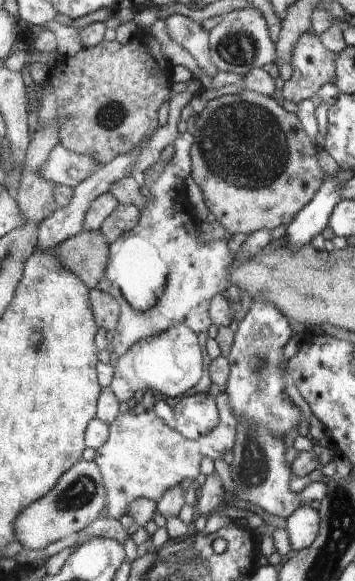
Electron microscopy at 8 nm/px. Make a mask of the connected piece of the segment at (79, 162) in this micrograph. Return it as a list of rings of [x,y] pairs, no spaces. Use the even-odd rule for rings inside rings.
[[[61,142],[42,167],[42,178],[53,185],[63,184],[75,189],[95,172],[93,166],[99,164],[96,160],[91,155],[69,150]]]

